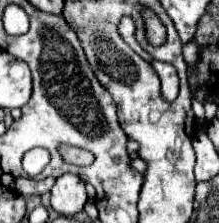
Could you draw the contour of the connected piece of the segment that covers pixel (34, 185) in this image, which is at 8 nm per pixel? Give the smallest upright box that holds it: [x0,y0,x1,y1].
[17,177,53,195]

